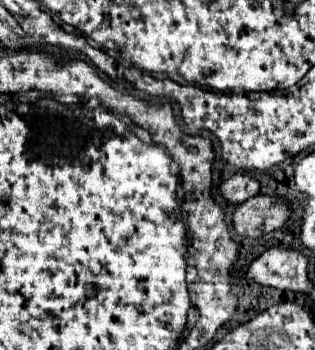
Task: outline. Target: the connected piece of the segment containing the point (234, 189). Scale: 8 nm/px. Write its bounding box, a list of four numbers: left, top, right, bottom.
[220,173,260,203]

